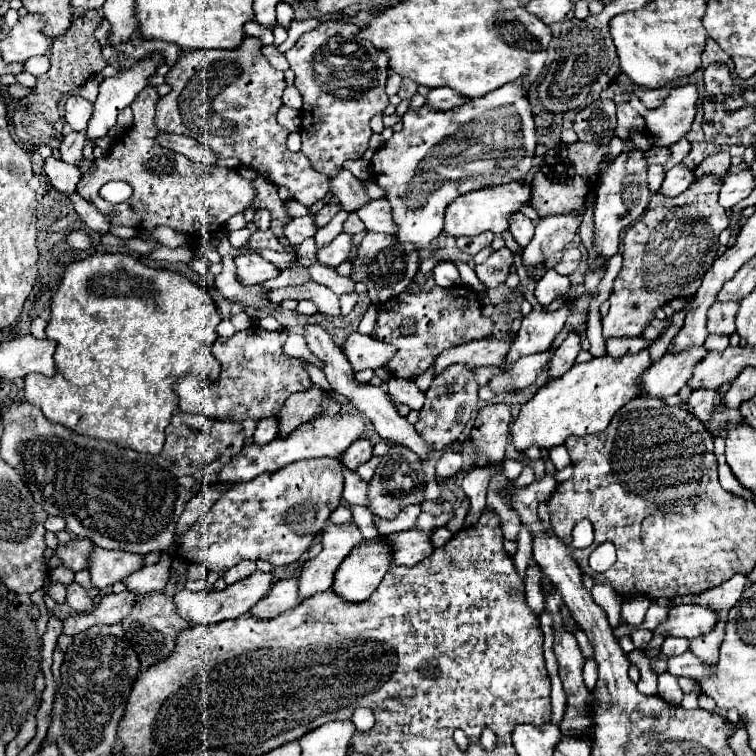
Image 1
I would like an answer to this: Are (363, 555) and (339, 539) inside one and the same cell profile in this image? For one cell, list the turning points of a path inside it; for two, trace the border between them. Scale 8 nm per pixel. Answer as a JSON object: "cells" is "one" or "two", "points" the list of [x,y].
{"cells":"two","points":[[332,589],[335,573],[344,561],[344,558],[354,548],[361,546],[365,540]]}

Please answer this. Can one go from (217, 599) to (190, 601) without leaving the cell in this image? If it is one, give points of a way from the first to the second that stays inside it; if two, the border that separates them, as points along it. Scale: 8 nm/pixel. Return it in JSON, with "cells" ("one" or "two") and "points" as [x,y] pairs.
{"cells":"one","points":[[203,603]]}

